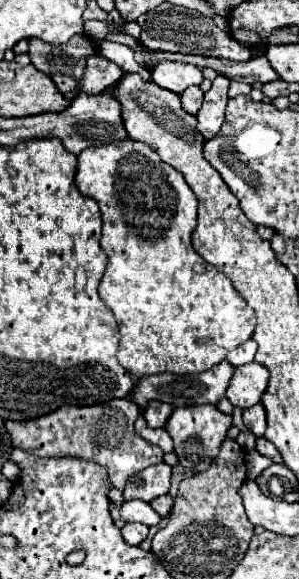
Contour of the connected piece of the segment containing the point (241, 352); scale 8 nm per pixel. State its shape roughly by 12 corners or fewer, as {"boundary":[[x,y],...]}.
{"boundary":[[247,340],[227,354],[233,366],[249,364],[255,358],[257,342]]}

